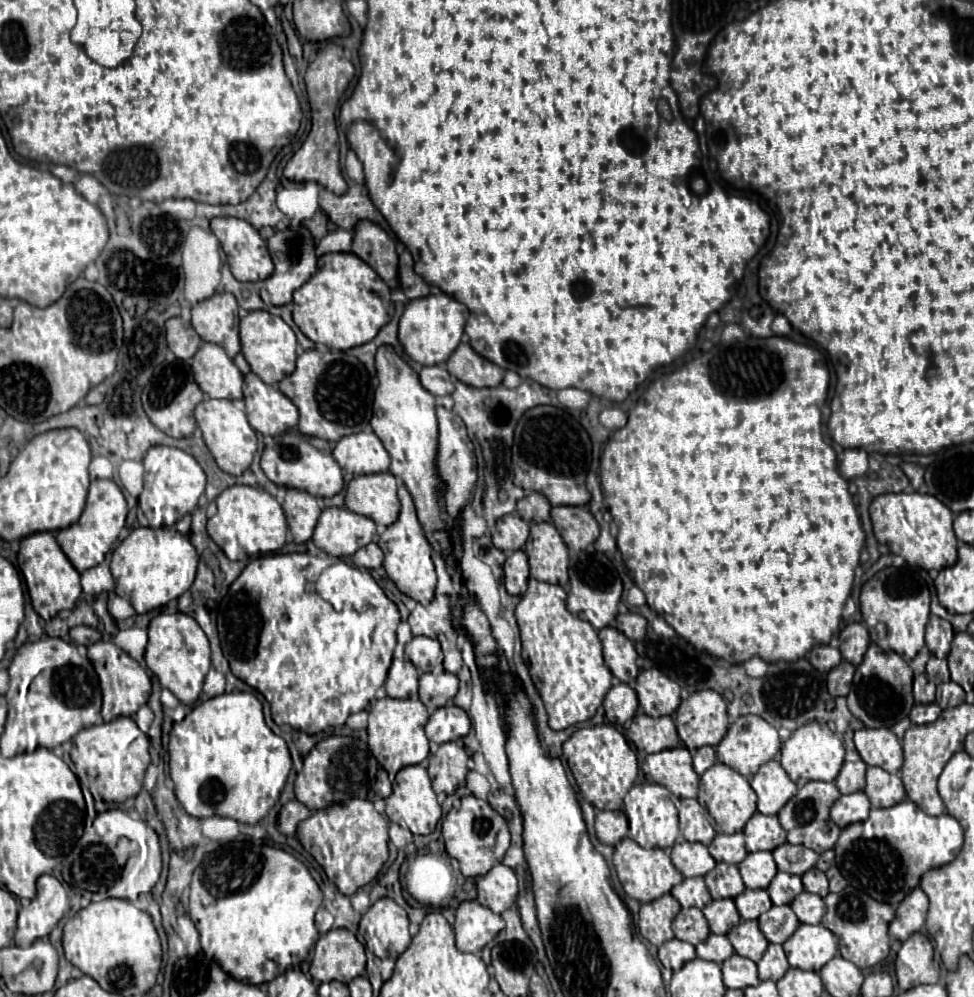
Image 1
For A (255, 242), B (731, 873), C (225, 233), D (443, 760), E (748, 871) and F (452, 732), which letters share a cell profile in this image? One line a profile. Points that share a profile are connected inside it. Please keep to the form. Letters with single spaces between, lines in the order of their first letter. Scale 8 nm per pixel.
A C
B
D
E
F

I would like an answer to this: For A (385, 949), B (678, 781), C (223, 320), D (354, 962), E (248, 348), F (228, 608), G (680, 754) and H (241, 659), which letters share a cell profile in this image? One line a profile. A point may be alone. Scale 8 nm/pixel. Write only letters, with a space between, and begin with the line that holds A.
A
B G
C
D
E
F H

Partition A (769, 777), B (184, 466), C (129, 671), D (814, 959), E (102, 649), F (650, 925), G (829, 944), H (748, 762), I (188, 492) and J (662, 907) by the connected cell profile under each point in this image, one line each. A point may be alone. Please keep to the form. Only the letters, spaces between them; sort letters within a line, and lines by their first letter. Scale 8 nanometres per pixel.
A
B I
C E
D G
F J
H

